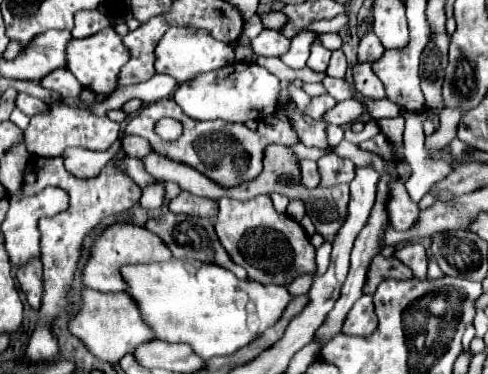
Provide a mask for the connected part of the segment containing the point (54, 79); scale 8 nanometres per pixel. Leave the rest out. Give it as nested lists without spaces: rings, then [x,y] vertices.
[[[59,68],[59,70],[55,70],[55,72],[49,72],[49,74],[41,80],[41,86],[43,86],[45,90],[51,90],[51,92],[61,94],[63,98],[79,96],[79,92],[83,90],[83,86],[75,80],[75,76],[73,76],[67,68]]]

